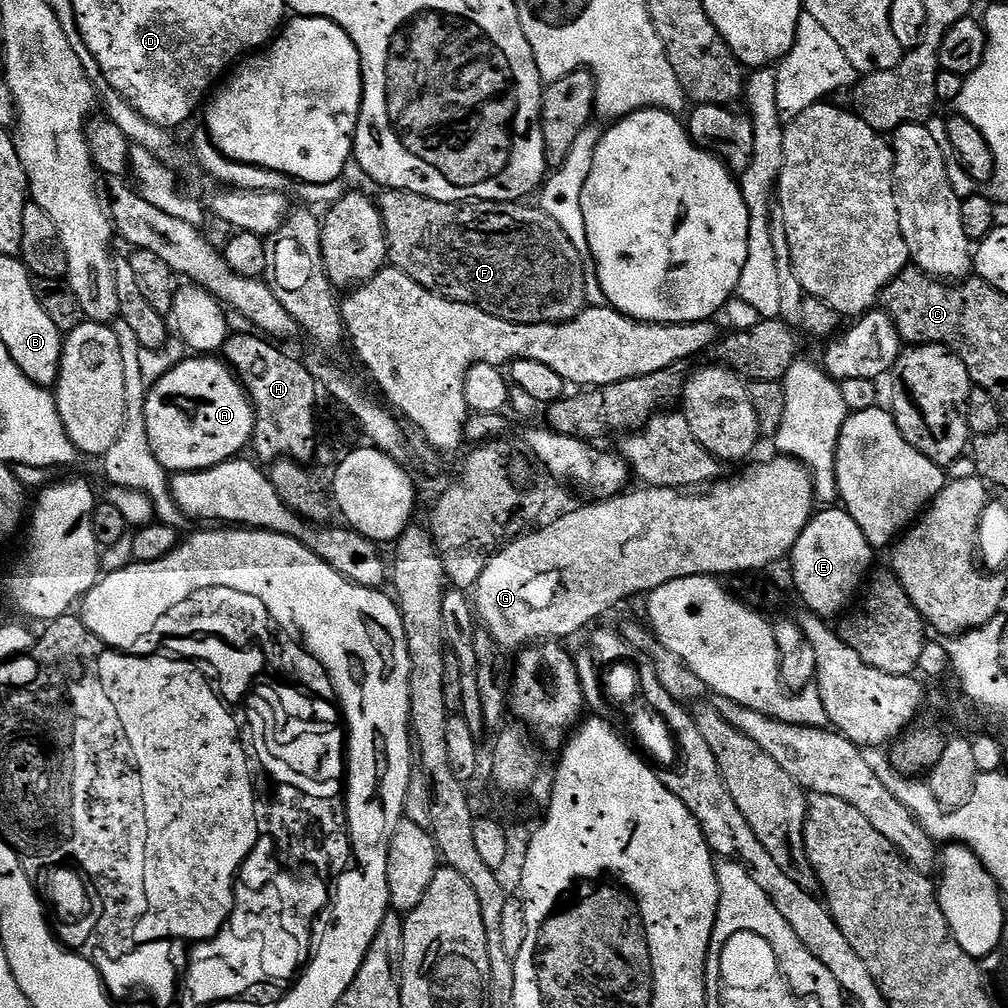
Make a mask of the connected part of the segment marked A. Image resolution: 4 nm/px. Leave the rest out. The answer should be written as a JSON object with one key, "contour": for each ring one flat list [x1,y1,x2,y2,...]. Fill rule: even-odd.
{"contour":[[196,354,191,358,181,360,162,379,155,381,147,389,144,401,144,429,148,435,148,445,154,458,158,458,160,465,170,474,197,472,239,457,243,453,240,451,251,445,255,430,255,410,232,368,223,359,208,354]]}

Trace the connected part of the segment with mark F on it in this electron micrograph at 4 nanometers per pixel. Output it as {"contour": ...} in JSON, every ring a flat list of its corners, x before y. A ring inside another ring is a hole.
{"contour":[[395,190,379,194,378,207,388,235,391,267,414,278,426,290,519,324,561,324,575,318,589,303,588,280,584,277,586,260,579,256,562,227,539,206,527,208,524,202,503,204,497,200,447,204,422,194]]}

